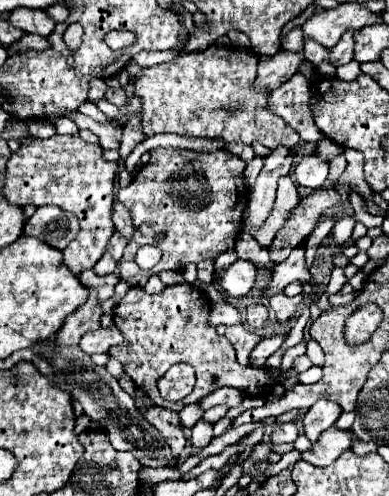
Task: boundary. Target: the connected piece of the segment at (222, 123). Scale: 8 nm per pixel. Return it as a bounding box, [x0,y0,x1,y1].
[126,47,300,149]

